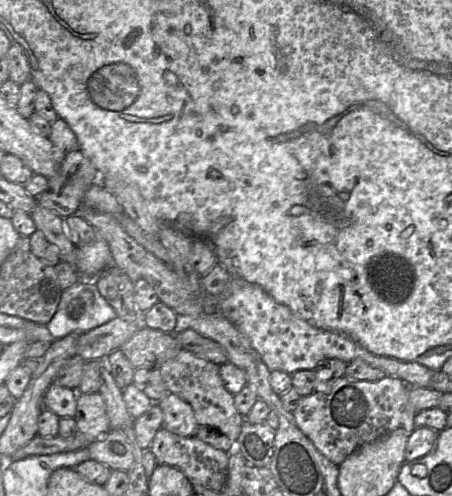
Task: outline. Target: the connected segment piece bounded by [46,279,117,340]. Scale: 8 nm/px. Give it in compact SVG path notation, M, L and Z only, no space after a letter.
M80 279L72 287L62 291L60 303L47 329L55 340L69 334L82 334L116 318L114 309L102 297L93 280Z

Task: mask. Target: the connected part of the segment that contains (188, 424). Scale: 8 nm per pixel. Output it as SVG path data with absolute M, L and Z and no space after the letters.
M168 393L159 402L163 412L163 427L182 437L195 436L199 424L192 407L173 393Z

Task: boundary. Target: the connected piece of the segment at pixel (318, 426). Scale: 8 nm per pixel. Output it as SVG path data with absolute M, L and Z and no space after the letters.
M343 376L328 392L312 392L302 397L298 407L293 411L297 426L313 443L315 448L330 462L340 465L352 452L365 443L373 442L389 433L403 429L412 432L415 429L414 411L409 401L409 385L401 379L385 376L379 381L361 381Z

